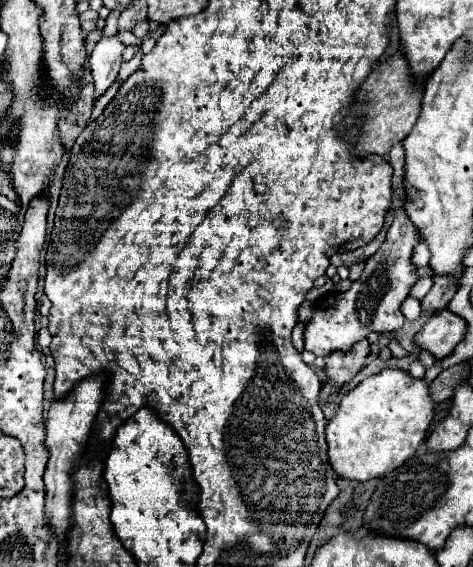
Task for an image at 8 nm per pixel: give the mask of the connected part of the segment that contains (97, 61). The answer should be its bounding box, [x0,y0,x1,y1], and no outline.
[89,36,127,96]

